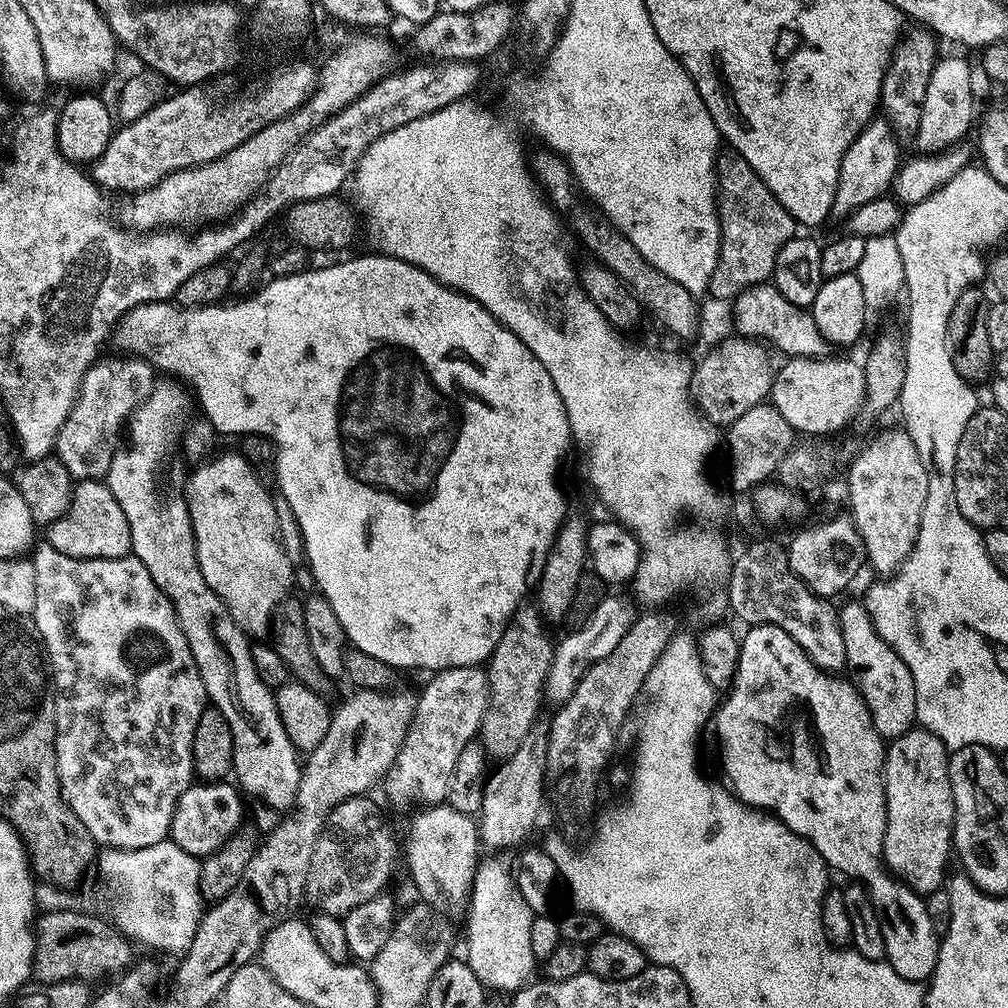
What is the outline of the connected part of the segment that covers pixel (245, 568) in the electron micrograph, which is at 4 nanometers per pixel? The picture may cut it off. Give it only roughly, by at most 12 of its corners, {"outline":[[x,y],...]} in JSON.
{"outline":[[239,454],[194,469],[202,578],[248,634],[267,633],[294,564]]}

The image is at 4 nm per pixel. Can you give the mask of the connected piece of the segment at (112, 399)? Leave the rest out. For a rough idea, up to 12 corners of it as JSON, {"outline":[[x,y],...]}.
{"outline":[[141,356],[97,359],[56,436],[77,481],[103,481],[120,427],[158,383]]}

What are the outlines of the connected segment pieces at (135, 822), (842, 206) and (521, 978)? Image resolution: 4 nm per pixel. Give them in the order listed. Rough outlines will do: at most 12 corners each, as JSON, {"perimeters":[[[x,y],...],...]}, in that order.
{"perimeters":[[[35,545],[64,800],[169,839],[208,700],[131,554]],[[873,118],[846,150],[831,215],[893,187],[895,129]],[[500,858],[470,887],[470,970],[485,989],[533,979],[532,907]]]}

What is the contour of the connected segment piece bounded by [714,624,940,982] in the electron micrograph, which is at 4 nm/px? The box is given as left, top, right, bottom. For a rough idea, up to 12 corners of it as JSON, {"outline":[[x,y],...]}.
{"outline":[[773,624],[743,633],[720,768],[864,885],[886,961],[931,977],[925,897],[884,862],[875,728]]}

